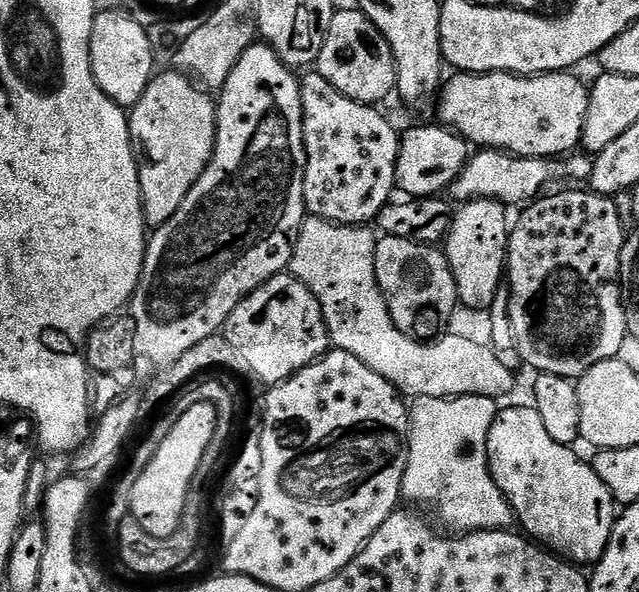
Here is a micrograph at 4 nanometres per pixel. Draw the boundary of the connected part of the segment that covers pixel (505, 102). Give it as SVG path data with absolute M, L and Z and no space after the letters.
M567 71L548 72L544 76L514 76L510 72L453 75L453 80L443 85L438 96L439 123L451 128L463 136L469 145L480 150L499 150L510 152L513 156L563 157L575 149L572 148L575 144L577 147L581 143L588 110L589 85L572 75L576 74Z

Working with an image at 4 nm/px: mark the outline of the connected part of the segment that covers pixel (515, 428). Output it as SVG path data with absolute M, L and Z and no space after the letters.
M535 406L527 407L497 411L488 439L490 474L533 541L577 566L595 565L610 542L618 505L591 464L579 461L569 445L554 442Z

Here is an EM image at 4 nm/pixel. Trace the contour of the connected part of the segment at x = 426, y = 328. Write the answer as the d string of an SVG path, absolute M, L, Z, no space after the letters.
M381 235L376 242L376 277L394 326L412 340L435 341L458 309L454 274L439 247Z

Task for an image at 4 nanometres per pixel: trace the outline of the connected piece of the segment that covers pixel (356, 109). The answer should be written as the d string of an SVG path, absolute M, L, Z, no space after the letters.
M312 70L308 77L300 80L300 93L302 94L302 110L304 111L304 149L306 150L306 170L304 171L304 207L308 216L317 216L323 220L329 220L332 224L350 224L353 226L368 226L379 217L380 211L393 199L392 192L397 191L396 167L398 166L398 154L400 153L401 133L383 116L379 107L370 104L359 104L350 98L346 98L326 78L322 78L319 72Z

